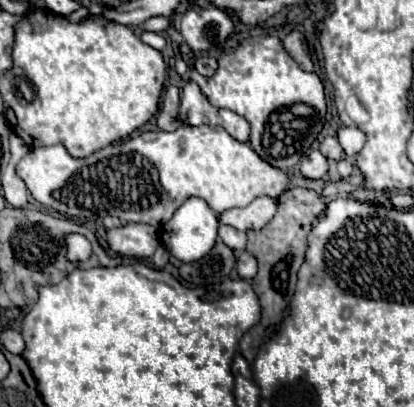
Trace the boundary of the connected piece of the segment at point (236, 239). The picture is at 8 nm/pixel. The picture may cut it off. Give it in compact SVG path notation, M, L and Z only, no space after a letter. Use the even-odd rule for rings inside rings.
M220 224L220 230L218 230L218 236L220 240L232 248L234 252L242 252L246 248L246 234L244 232L238 232L236 228L230 228L226 224Z

